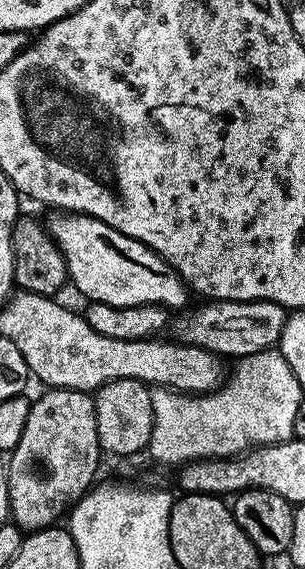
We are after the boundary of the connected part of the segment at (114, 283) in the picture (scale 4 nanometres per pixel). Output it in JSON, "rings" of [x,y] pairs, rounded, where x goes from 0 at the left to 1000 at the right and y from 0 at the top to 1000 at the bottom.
{"rings":[[[184,371],[167,380],[154,383],[151,401],[184,432],[210,445],[233,506],[249,506],[269,520],[289,522],[292,531],[318,529],[374,540],[531,536],[554,547],[600,545],[620,534],[623,510],[580,483],[577,473],[544,464],[492,434],[452,427],[452,420],[426,420],[426,413],[400,413],[400,406],[374,406],[374,399],[275,374]]]}

